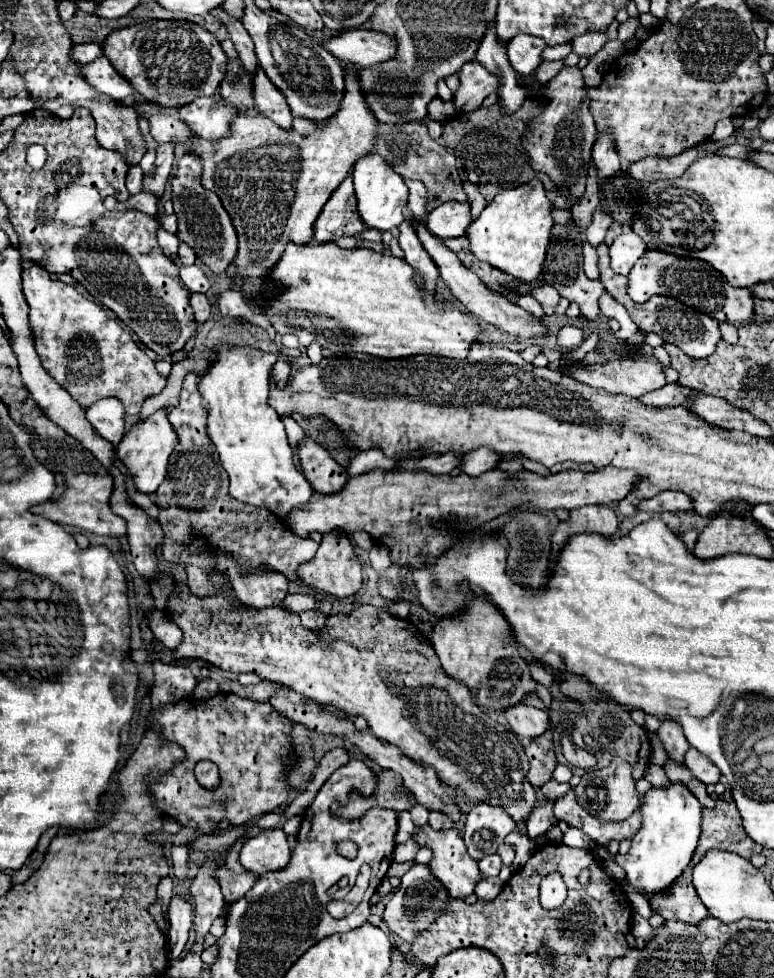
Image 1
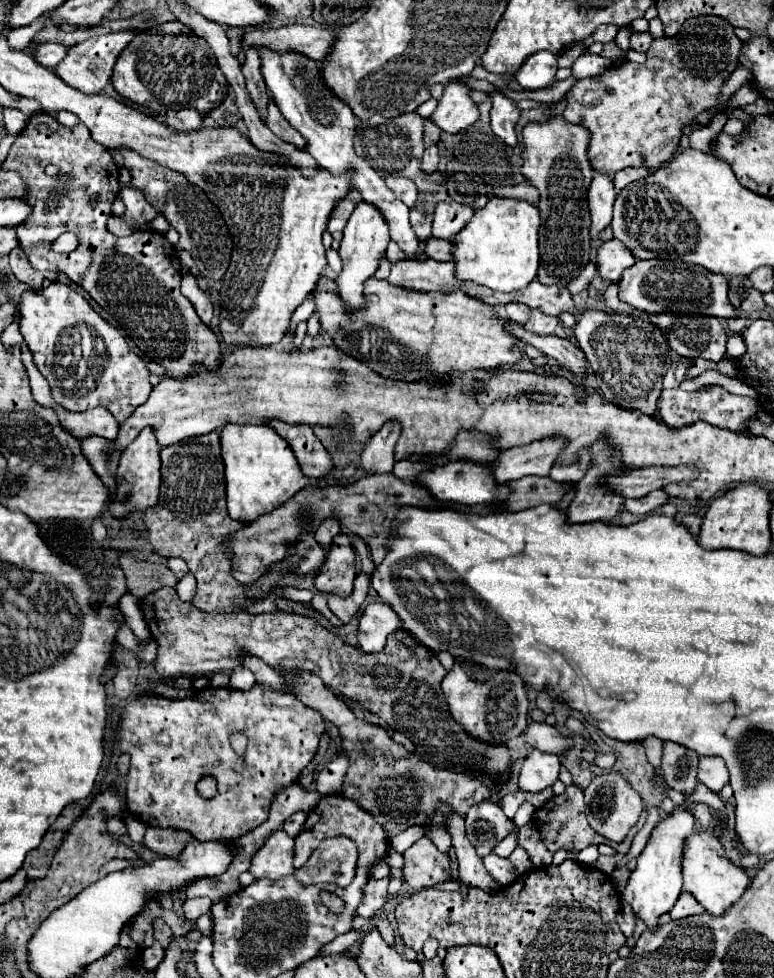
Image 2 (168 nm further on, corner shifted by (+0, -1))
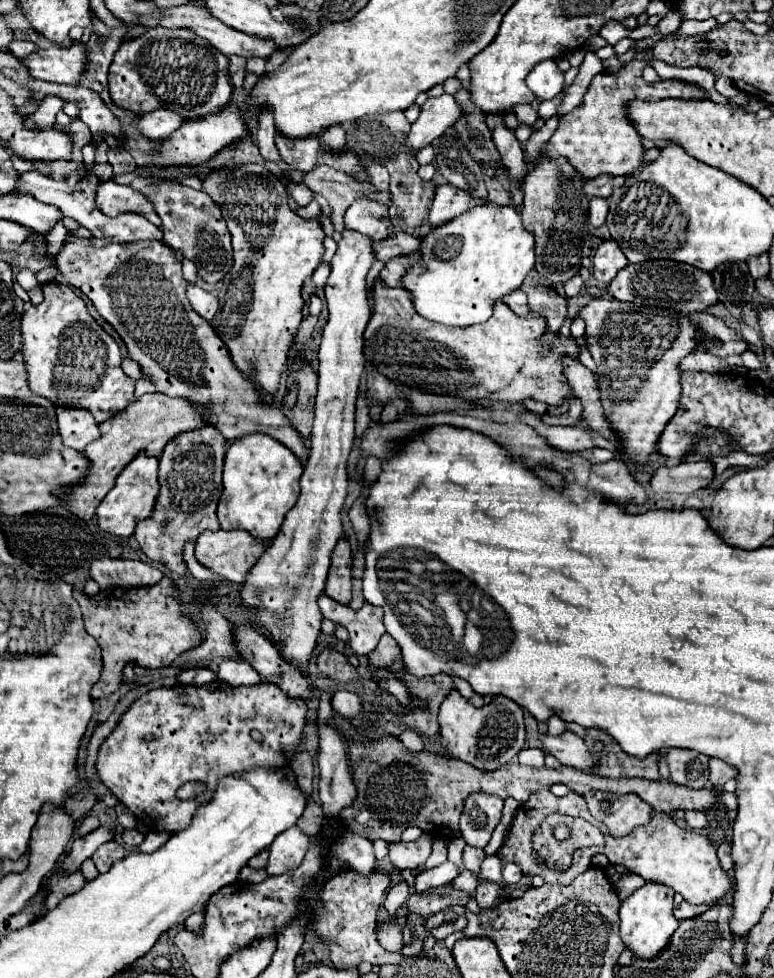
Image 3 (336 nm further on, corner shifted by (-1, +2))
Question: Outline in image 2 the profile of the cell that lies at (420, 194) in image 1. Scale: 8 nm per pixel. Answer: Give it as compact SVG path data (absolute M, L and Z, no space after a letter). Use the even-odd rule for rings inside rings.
M388 175L386 177L386 185L396 193L396 197L400 201L404 201L408 207L412 207L416 203L416 197L418 197L418 189L416 185L406 179L406 177L394 177L394 175Z

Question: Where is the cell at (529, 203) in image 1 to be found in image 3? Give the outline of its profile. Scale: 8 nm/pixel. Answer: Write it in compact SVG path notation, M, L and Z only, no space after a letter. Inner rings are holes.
M485 204L467 210L457 220L431 230L423 238L423 250L419 250L423 262L411 268L403 278L403 288L411 292L415 310L431 320L445 326L471 326L485 322L493 312L493 302L501 300L505 294L517 290L525 276L535 268L535 240L533 234L525 230L519 210L513 204Z

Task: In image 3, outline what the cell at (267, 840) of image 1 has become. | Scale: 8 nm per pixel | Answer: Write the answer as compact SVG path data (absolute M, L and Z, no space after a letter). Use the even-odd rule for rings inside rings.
M297 826L279 834L269 846L269 860L265 866L267 874L277 876L297 868L303 862L303 856L307 852L307 842L309 836L301 832Z

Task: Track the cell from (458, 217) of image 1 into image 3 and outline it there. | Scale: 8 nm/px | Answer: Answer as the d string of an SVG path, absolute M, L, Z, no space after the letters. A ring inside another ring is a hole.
M443 184L437 188L433 206L429 210L429 224L431 228L447 224L449 220L463 214L463 208L473 208L477 204L485 204L485 202L481 198L471 198L469 194L457 190L455 186Z

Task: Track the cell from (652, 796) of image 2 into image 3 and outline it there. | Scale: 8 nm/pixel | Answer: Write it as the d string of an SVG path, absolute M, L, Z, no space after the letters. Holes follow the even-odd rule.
M603 742L607 748L605 758L597 758L593 774L607 778L647 778L659 780L657 770L657 754L649 754L645 758L635 758L625 754L617 742Z

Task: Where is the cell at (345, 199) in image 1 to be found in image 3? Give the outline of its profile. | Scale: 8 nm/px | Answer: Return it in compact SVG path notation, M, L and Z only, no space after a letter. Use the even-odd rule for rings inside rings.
M357 198L345 212L345 228L353 228L377 240L387 238L389 224L389 208L369 198Z

